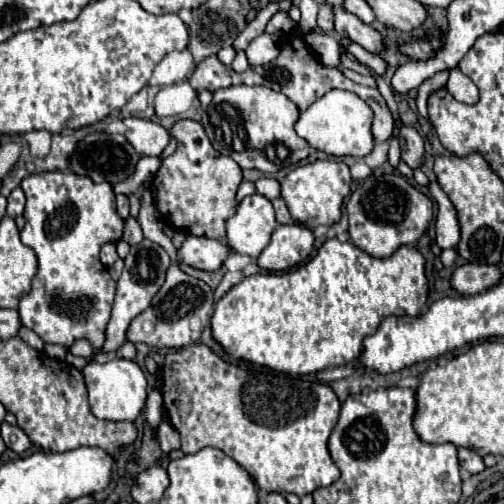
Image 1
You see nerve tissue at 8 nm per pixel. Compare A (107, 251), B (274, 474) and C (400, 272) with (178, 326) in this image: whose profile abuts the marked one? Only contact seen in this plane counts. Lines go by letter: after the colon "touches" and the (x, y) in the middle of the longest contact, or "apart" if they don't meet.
A: apart
B: touches (184, 346)
C: touches (210, 314)

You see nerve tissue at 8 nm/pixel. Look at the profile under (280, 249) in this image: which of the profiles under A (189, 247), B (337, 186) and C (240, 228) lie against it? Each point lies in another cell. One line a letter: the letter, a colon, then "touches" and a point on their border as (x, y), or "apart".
A: apart
B: touches (305, 225)
C: touches (268, 242)

